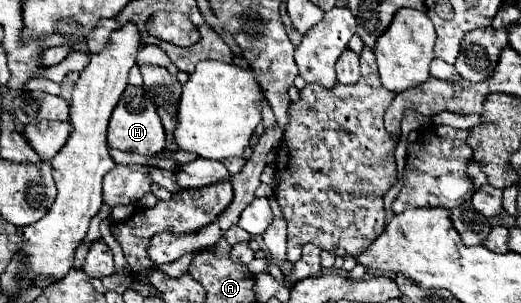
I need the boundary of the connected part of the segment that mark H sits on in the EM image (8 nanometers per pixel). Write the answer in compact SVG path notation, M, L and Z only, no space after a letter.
M129 85L123 91L123 95L111 115L111 121L109 121L107 143L113 149L125 151L125 153L139 153L139 155L157 155L159 151L165 149L165 131L163 131L161 119L157 115L155 105L151 103L151 99L147 99L147 93L143 91L143 87Z

